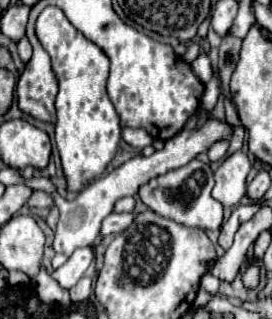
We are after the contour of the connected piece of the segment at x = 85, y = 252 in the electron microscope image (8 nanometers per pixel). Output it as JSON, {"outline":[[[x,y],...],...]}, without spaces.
{"outline":[[[91,246],[79,248],[77,252],[73,252],[69,256],[69,260],[61,268],[57,268],[51,273],[51,277],[57,280],[63,288],[71,288],[83,276],[83,272],[91,264],[91,260],[93,260],[93,248]]]}

